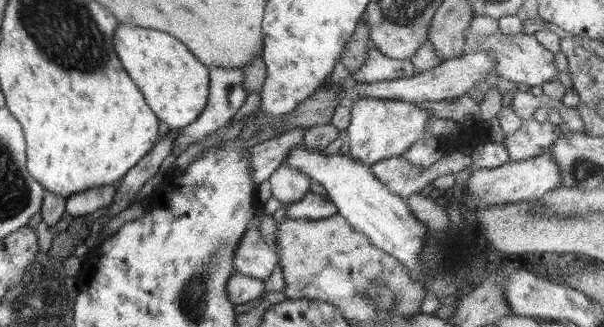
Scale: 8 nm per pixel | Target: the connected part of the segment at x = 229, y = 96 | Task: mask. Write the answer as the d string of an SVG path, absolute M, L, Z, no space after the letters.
M210 66L209 71L209 98L208 104L201 114L196 118L192 124L184 126L184 129L177 131L176 139L172 148L174 152L183 153L196 142L202 141L206 136L210 136L219 128L223 128L226 124L230 123L234 115L244 105L247 100L246 89L242 86L242 70L239 68L220 68L220 66Z

